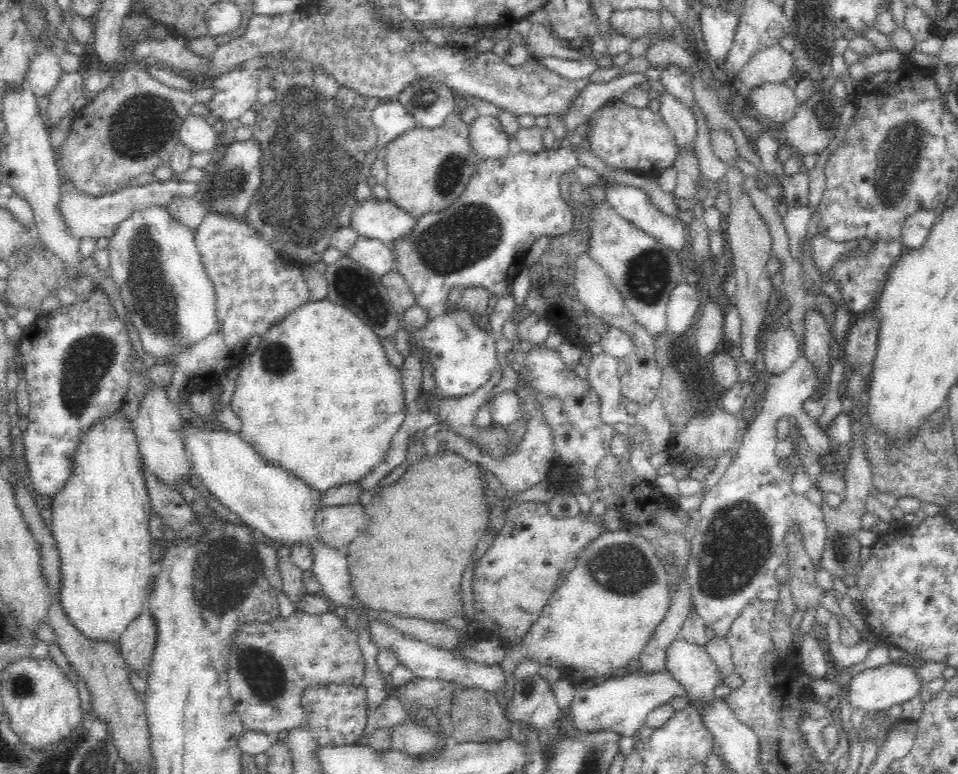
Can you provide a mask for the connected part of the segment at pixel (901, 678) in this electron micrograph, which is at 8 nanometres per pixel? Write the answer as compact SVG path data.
M892 662L877 666L876 668L867 668L856 674L849 682L848 702L856 713L876 713L885 711L893 704L902 704L920 694L920 688L924 686L925 680L914 667L906 665L897 665Z

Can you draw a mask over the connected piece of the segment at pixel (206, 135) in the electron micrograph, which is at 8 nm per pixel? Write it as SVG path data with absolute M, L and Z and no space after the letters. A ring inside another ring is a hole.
M188 114L179 126L179 139L191 151L208 149L212 152L216 148L216 136L212 125L200 114Z

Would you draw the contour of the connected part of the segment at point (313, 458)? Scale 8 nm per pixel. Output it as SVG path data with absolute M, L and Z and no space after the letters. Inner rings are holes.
M324 298L308 302L306 305L295 309L289 316L286 316L278 325L271 328L261 337L261 342L253 353L244 354L237 365L240 374L236 380L236 388L229 407L236 414L240 422L238 432L241 440L252 446L262 458L265 458L271 465L282 467L294 473L300 480L306 483L308 488L319 490L321 493L331 488L357 483L364 478L372 467L379 462L386 460L392 438L400 428L406 414L405 401L403 400L402 374L400 370L390 363L379 336L377 336L369 325L366 325L356 314L348 308L331 302Z

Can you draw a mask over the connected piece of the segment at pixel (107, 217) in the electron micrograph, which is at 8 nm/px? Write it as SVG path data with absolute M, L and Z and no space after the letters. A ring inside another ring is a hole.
M61 176L59 182L59 201L57 204L57 214L65 226L65 231L76 240L82 238L110 238L114 232L114 227L122 222L132 211L141 209L146 205L162 205L167 208L168 201L176 195L192 195L198 199L200 196L200 184L186 181L170 179L168 181L156 181L147 185L135 185L131 183L125 188L115 193L106 193L101 195L90 195L76 187L72 177Z

